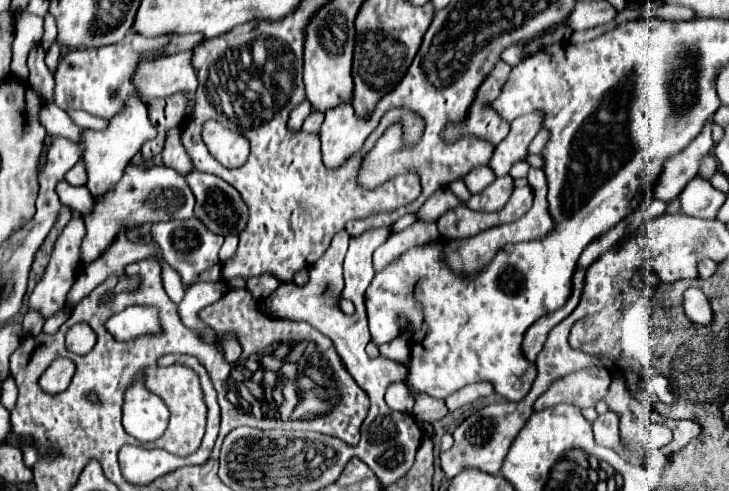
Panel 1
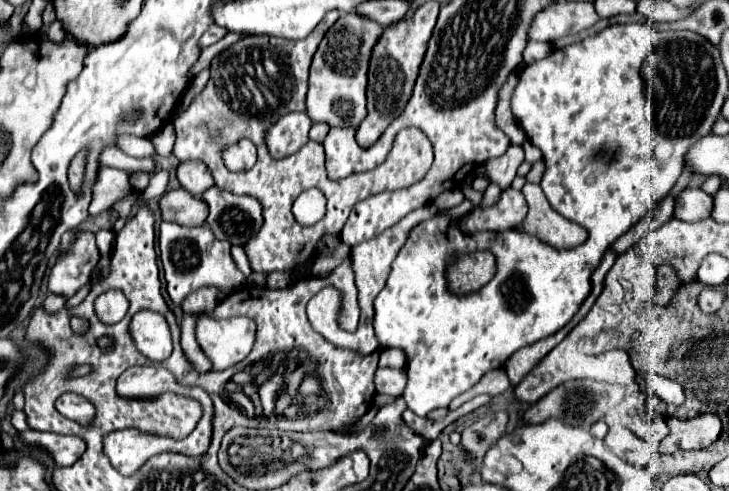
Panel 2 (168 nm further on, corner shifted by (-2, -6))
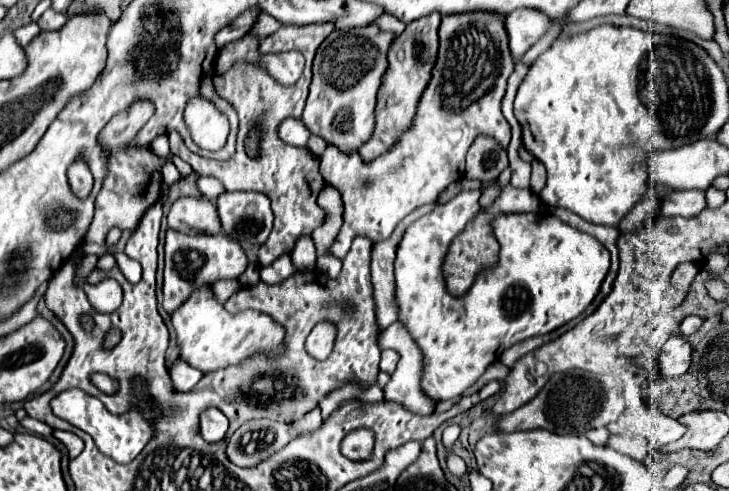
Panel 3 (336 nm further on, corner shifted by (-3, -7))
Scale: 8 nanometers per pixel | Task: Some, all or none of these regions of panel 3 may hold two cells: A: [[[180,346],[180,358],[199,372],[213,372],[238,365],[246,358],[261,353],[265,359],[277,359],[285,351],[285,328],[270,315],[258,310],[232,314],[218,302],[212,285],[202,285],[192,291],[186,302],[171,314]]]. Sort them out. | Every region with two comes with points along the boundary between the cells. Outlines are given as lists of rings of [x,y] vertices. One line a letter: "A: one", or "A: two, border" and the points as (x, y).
A: one

